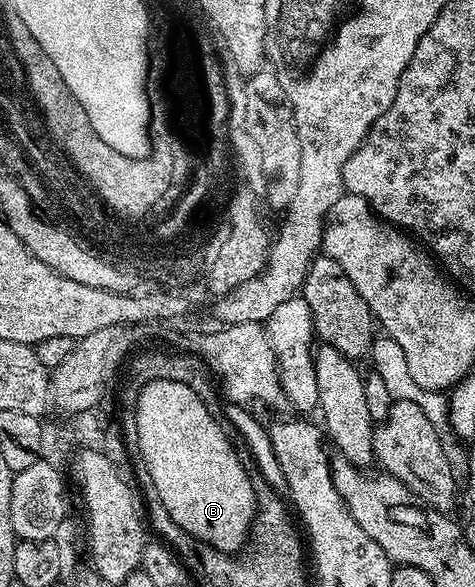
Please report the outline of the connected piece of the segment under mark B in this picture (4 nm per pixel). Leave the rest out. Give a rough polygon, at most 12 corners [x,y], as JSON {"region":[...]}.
{"region":[[187,384],[138,391],[152,486],[187,537],[241,553],[250,475]]}

